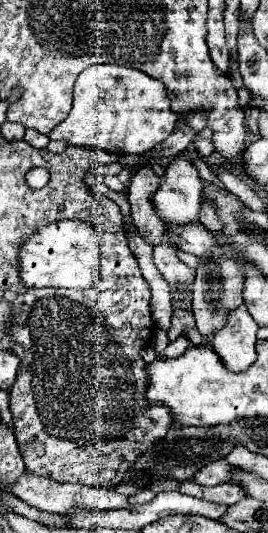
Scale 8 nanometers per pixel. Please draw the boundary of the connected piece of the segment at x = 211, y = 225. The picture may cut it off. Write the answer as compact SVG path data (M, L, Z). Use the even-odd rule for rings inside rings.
M202 202L200 220L202 220L202 224L204 224L210 232L214 232L214 234L218 234L218 232L222 230L222 224L220 224L216 212L214 212L214 206L210 206L210 202Z

